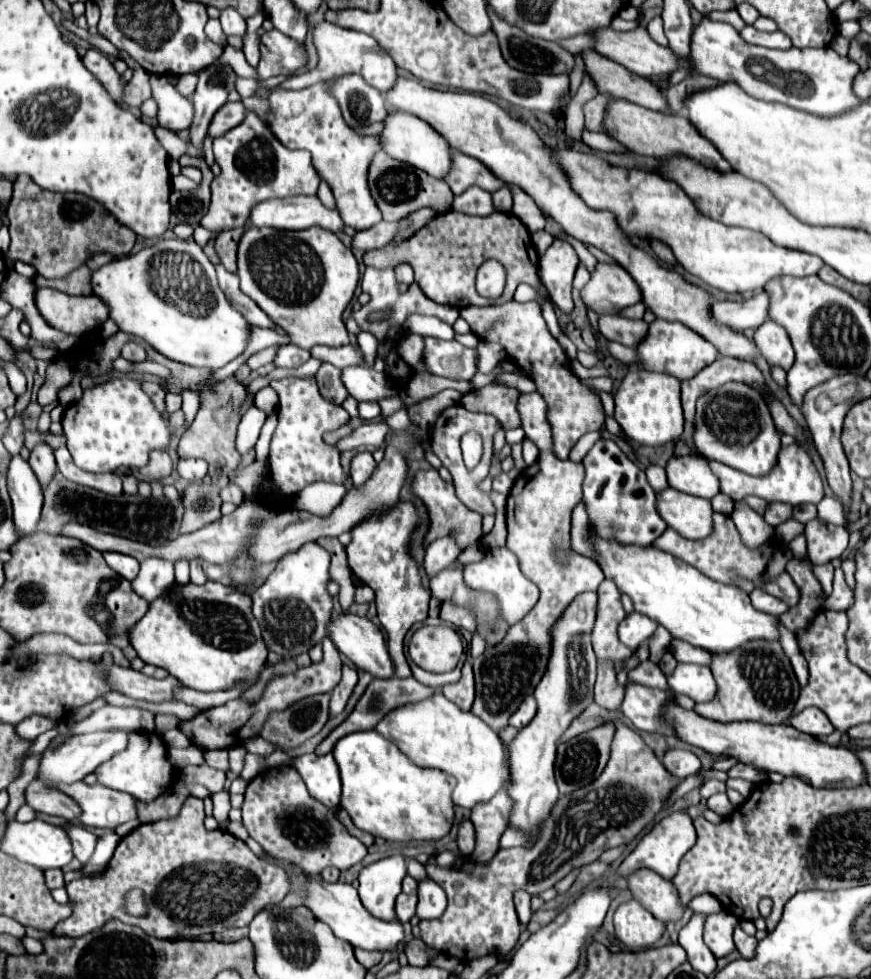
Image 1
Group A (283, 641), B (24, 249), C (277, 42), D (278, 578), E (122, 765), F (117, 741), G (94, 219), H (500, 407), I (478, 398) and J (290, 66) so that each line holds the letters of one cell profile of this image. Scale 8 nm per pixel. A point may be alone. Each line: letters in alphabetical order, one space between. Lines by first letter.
A D
B G
C J
E
F
H I

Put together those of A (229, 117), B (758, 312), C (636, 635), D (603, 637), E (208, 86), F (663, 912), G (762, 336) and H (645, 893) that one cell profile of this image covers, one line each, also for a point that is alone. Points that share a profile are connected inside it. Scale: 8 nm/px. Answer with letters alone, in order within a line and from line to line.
A
B
C
D
E
F H
G

